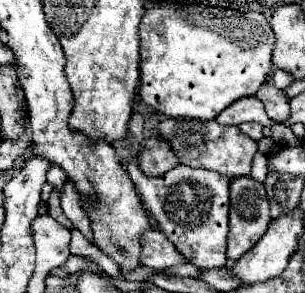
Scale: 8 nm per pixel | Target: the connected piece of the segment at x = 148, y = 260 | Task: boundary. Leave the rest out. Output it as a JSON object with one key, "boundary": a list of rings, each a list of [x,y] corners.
{"boundary":[[[144,231],[144,235],[140,235],[140,263],[144,267],[152,267],[152,269],[166,269],[172,265],[180,265],[180,263],[188,263],[184,257],[178,255],[176,247],[164,237],[164,233],[158,231]]]}

